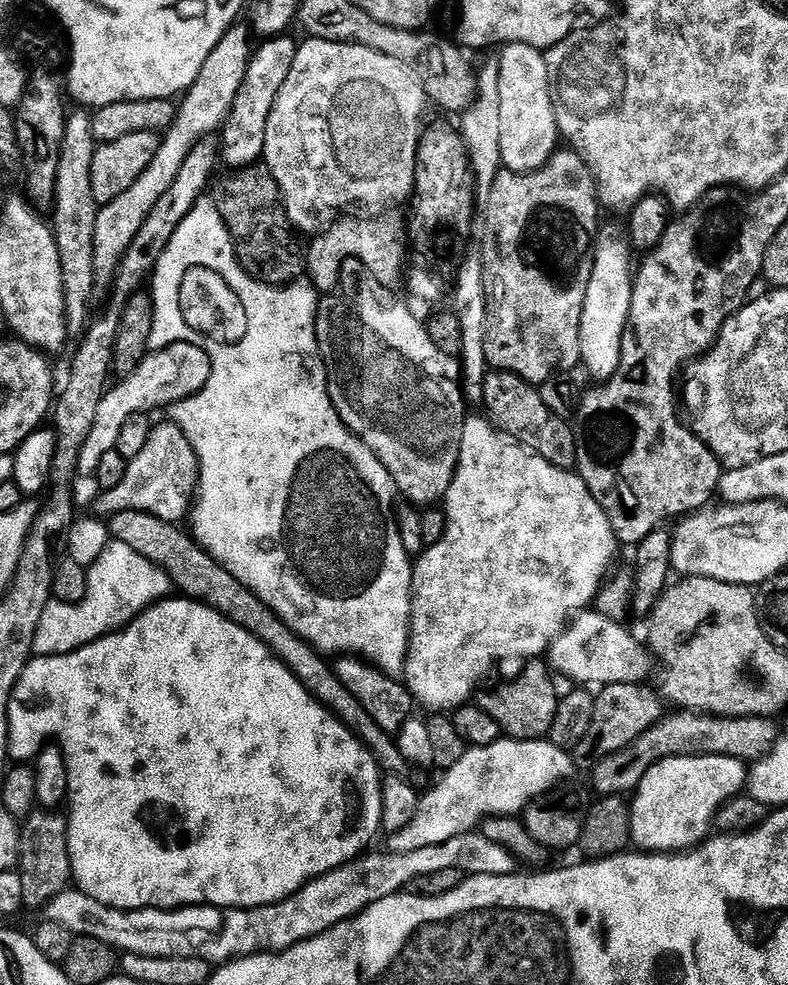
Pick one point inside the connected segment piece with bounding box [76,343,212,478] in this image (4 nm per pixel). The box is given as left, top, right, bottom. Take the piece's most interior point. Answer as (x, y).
(166, 376)

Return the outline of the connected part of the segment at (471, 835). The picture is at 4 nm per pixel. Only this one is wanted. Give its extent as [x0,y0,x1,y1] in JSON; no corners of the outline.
[46,830,518,966]

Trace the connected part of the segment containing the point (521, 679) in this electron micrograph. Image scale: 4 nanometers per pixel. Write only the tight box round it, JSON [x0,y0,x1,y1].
[478,658,561,740]

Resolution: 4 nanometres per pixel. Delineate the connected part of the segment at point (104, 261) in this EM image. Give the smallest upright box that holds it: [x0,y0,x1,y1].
[95,22,254,277]

